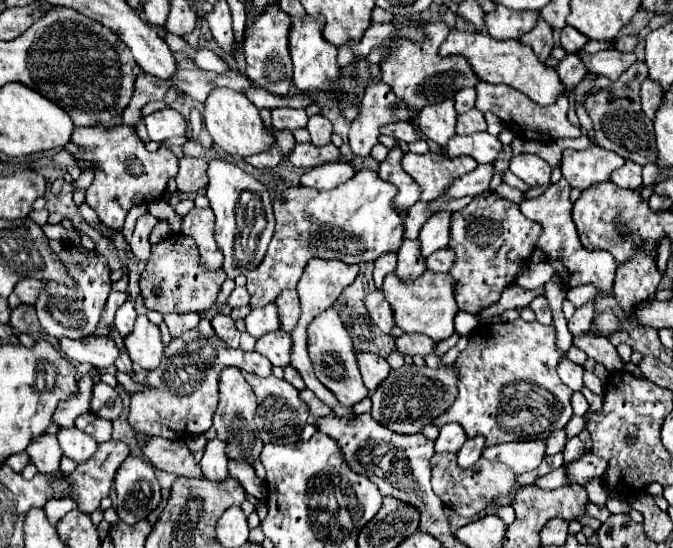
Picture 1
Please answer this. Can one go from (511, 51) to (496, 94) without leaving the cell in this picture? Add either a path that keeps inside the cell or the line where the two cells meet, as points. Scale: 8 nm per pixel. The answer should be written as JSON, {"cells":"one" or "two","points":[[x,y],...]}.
{"cells":"two","points":[[480,81],[510,85],[537,105],[543,107],[551,105]]}

